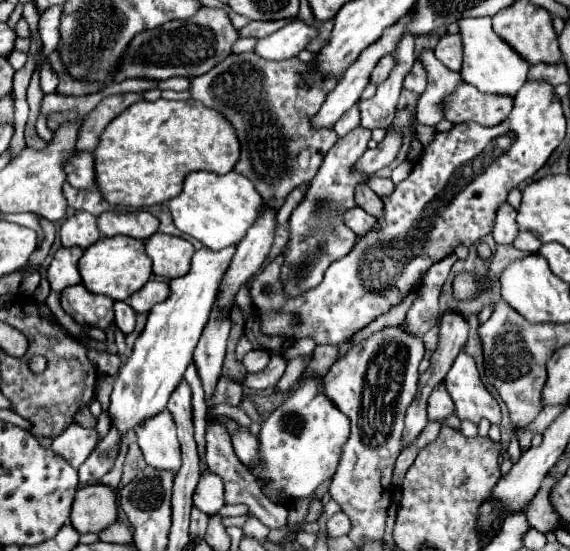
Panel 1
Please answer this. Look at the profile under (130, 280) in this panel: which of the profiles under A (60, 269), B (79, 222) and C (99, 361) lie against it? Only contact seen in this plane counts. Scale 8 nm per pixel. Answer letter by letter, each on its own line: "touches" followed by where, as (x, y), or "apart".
A: touches (78, 267)
B: touches (93, 243)
C: apart

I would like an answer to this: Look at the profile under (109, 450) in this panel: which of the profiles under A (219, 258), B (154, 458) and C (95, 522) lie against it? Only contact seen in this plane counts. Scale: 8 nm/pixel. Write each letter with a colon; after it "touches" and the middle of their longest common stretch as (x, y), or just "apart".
A: touches (116, 433)
B: apart
C: touches (88, 483)

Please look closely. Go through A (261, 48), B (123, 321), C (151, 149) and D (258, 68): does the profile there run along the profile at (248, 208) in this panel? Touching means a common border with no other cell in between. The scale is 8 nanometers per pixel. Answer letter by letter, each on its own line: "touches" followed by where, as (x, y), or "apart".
A: apart
B: apart
C: touches (197, 170)
D: touches (251, 182)

